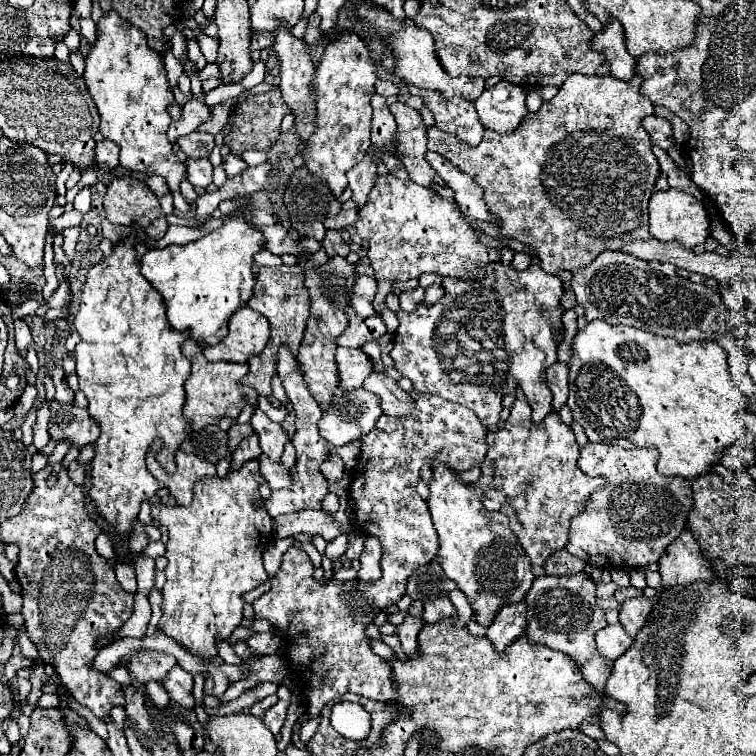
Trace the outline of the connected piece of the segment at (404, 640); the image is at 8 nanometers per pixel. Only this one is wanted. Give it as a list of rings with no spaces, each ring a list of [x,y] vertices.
[[[407,615],[403,619],[401,625],[397,625],[397,637],[401,641],[401,647],[405,651],[405,655],[415,655],[417,653],[417,635],[423,627],[423,621],[419,617],[411,617]]]

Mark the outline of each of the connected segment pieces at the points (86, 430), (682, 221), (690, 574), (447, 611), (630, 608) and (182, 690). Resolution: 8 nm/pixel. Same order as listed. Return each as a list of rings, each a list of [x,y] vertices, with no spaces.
[[[55,399],[51,401],[49,409],[51,409],[51,419],[47,431],[55,443],[69,441],[71,445],[85,447],[95,443],[95,439],[99,437],[99,427],[89,417],[87,409],[77,405],[61,405]]]
[[[669,189],[657,191],[649,201],[649,233],[659,241],[677,241],[681,247],[693,249],[703,245],[709,237],[709,217],[703,203],[699,203],[693,195]]]
[[[685,529],[681,537],[675,543],[671,543],[671,547],[667,547],[667,555],[659,559],[659,575],[661,589],[699,581],[711,583],[713,579],[711,565],[701,555],[699,545],[689,529]]]
[[[439,597],[439,599],[433,599],[433,601],[427,601],[423,605],[423,621],[425,623],[435,623],[435,621],[441,621],[445,617],[453,617],[455,615],[455,607],[451,605],[449,597]]]
[[[635,597],[635,599],[627,599],[623,605],[621,605],[621,613],[619,613],[619,623],[623,625],[623,629],[627,629],[627,633],[631,637],[635,637],[643,623],[647,621],[647,615],[651,613],[651,607],[653,607],[653,601],[649,601],[647,597]]]
[[[179,665],[175,669],[169,671],[169,675],[163,681],[163,687],[167,689],[169,697],[185,707],[185,709],[195,709],[195,697],[193,697],[193,675],[187,673],[185,669],[181,669]]]

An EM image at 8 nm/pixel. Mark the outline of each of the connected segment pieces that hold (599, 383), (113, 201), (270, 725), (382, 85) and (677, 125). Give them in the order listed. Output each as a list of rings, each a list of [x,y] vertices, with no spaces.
[[[591,321],[583,329],[579,329],[577,335],[573,337],[571,359],[569,359],[567,367],[569,367],[569,401],[567,401],[567,405],[573,413],[573,421],[583,427],[589,441],[591,443],[611,443],[611,445],[619,445],[623,449],[635,449],[635,447],[657,449],[657,453],[659,453],[657,471],[661,475],[679,475],[679,477],[685,477],[685,479],[695,479],[699,475],[705,475],[705,473],[711,471],[711,467],[715,463],[719,463],[721,453],[727,447],[731,447],[735,441],[741,441],[743,435],[745,435],[741,413],[747,411],[747,397],[731,381],[731,375],[729,375],[729,369],[727,369],[725,349],[721,349],[713,341],[703,341],[703,343],[693,341],[693,343],[687,343],[687,345],[679,345],[671,337],[657,337],[657,335],[651,335],[651,333],[635,329],[635,327],[625,327],[625,325],[613,327],[605,321]]]
[[[131,177],[113,179],[109,183],[103,207],[111,223],[137,225],[151,239],[161,239],[169,227],[155,193]]]
[[[285,687],[279,689],[279,701],[277,705],[269,707],[263,715],[263,723],[267,725],[267,729],[271,729],[273,735],[277,735],[283,727],[283,721],[285,721],[285,711],[289,707],[289,699],[291,699],[291,691],[287,691]]]
[[[379,79],[375,83],[375,91],[383,97],[391,97],[391,95],[399,95],[399,87],[395,81],[387,81],[387,79]]]
[[[655,107],[655,115],[657,115],[657,117],[665,117],[665,119],[671,123],[673,139],[675,139],[677,145],[681,145],[681,143],[685,143],[685,141],[689,139],[689,127],[687,127],[675,113],[671,113],[671,111],[665,109],[665,107]]]

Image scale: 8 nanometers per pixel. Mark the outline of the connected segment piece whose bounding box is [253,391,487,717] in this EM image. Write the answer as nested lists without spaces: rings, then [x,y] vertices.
[[[411,391],[409,395],[415,403],[411,415],[381,415],[375,427],[361,439],[361,457],[353,467],[349,486],[355,527],[360,533],[377,537],[382,545],[381,579],[375,583],[341,583],[331,579],[321,585],[321,581],[313,579],[313,563],[309,555],[293,545],[285,551],[277,575],[271,577],[271,589],[253,603],[255,619],[269,621],[277,631],[289,631],[285,643],[287,659],[295,671],[299,669],[299,673],[307,675],[303,687],[307,689],[311,717],[317,717],[323,705],[343,693],[357,693],[381,703],[395,697],[391,669],[371,651],[365,627],[373,623],[377,613],[385,611],[387,605],[397,603],[405,595],[407,579],[413,571],[437,557],[439,541],[435,527],[425,501],[415,491],[415,485],[421,479],[419,469],[425,463],[440,461],[440,464],[449,463],[455,471],[467,471],[481,465],[487,453],[487,429],[471,409],[429,393]]]

